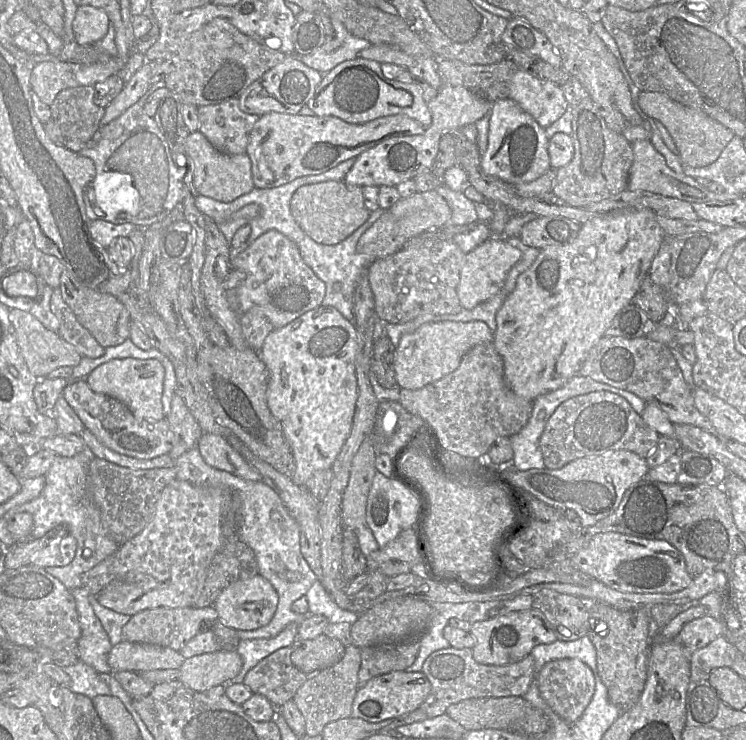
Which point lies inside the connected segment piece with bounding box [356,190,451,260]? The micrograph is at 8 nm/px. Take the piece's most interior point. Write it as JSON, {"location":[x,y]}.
{"location":[409,217]}

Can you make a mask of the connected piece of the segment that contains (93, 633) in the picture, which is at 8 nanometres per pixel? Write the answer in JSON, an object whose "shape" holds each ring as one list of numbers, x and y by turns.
{"shape":[[82,587,75,588,70,592,76,602,76,609,81,628,81,636,77,641,77,655,79,660,92,666,98,673,111,673,111,668,108,664,108,655,113,645,89,602,90,594]]}

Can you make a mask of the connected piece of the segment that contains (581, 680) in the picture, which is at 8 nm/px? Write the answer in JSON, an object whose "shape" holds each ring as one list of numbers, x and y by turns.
{"shape":[[577,658,552,660,538,676,538,688,543,700,568,724,578,721,595,692,595,677,590,667]]}

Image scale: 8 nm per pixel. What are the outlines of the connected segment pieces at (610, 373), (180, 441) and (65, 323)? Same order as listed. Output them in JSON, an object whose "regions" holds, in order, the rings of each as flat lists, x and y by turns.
{"regions":[[[603,336,590,350,579,375,597,382,627,390,646,403,656,404,672,424,690,424,718,436,711,422,694,405,692,386,688,385,680,370,671,347,647,336,639,338]],[[178,393,173,396,166,420,174,435,173,447,168,455,176,461,188,450,198,447,203,431]],[[59,287,52,293,50,308,59,321,58,334,82,357,99,358,105,353,105,348,80,324,71,308,65,303]]]}

